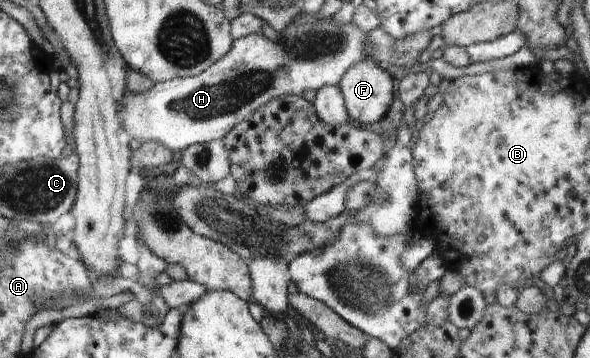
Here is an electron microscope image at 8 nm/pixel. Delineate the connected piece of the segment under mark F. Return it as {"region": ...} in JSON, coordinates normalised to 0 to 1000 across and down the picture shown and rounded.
{"region":[[[631,162],[602,176],[576,221],[575,254],[581,265],[590,330],[612,352],[639,344],[656,318],[666,279],[666,226],[654,190],[639,179]]]}

